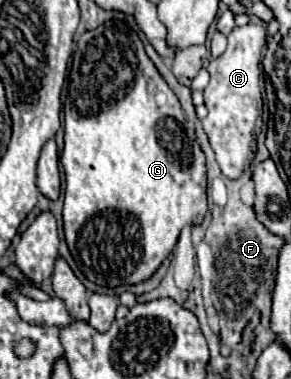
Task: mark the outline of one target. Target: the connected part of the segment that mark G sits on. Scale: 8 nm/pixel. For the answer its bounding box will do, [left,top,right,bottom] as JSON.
[61,18,207,288]

